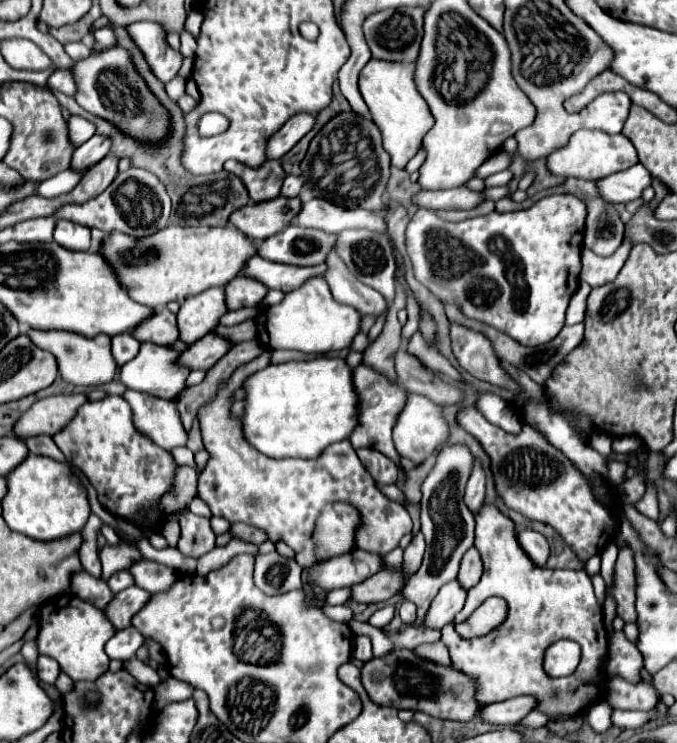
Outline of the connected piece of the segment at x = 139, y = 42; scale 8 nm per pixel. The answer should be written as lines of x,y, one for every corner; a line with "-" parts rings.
139,21
127,25
127,33
137,49
143,53
153,75
161,83
169,83
177,75
183,57
179,55
179,51
169,49
161,25
153,21

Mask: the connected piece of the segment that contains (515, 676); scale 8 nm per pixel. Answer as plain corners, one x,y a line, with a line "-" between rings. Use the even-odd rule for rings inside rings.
483,505
475,521
475,547
483,559
483,577
469,589
467,603
461,613
457,613
455,621
441,629
441,641
449,649
451,667
473,681
479,705
505,701
515,695
531,695
537,699
535,709
549,719
581,715
591,703
605,695
603,659
609,647
603,609
593,595
589,575
583,569
547,569
531,563
515,539
513,523
493,505
-
489,597
505,599
509,609
507,619
499,625
501,635
495,635
493,629
481,639
463,639
455,631
455,625
469,619
-
559,639
573,639
581,645
581,663
569,677
555,679
543,669
543,653

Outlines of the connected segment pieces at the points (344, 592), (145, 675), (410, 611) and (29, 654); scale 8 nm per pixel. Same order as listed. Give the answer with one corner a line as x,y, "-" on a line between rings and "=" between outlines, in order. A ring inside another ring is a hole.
333,589
333,591
329,591
327,597
325,597
325,601
327,601
329,605
341,605
341,603
345,603
347,599
349,599
349,589
=
131,659
131,661
125,661
123,663
123,667
139,681
139,683
143,683
143,685
149,685
149,687
155,687
155,685
159,685
159,681
161,681
161,677
157,675
157,671
153,669
153,667
149,667
147,663
143,663
143,661
139,661
139,659
=
403,601
401,607
399,607
399,617
405,625
411,625
415,619
417,619
417,613
415,613
415,605
409,603
409,601
=
27,641
27,643
23,643
23,647
21,647
21,655
23,655
23,659
25,659
27,665
35,665
35,661
37,661
37,657
39,657
37,647
35,647
35,641

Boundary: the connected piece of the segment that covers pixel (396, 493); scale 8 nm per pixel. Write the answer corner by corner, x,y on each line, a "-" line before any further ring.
379,485
379,489
381,489
389,499
393,499
393,501
397,501
397,503
405,505
405,493
403,493
397,485
385,485
385,487
381,487
381,485

